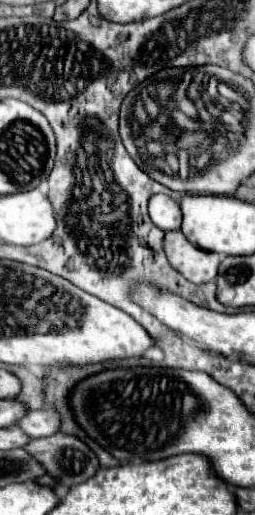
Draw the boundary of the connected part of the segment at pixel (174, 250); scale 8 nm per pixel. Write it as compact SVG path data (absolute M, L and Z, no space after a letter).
M181 230L167 232L163 248L173 268L189 278L189 282L203 284L217 278L221 256L217 252L207 252L193 246Z

